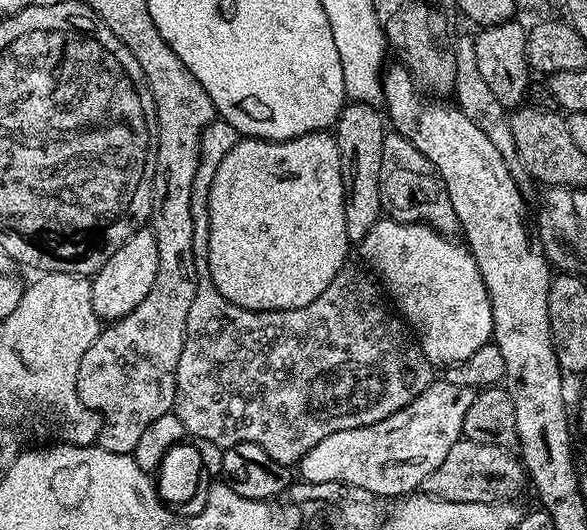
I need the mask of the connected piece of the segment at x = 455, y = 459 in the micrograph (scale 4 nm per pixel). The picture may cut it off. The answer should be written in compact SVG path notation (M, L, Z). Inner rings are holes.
M465 438L457 440L448 450L444 462L432 470L424 485L425 491L448 502L496 502L517 497L522 487L527 487L528 477L522 461L505 448L484 446Z

